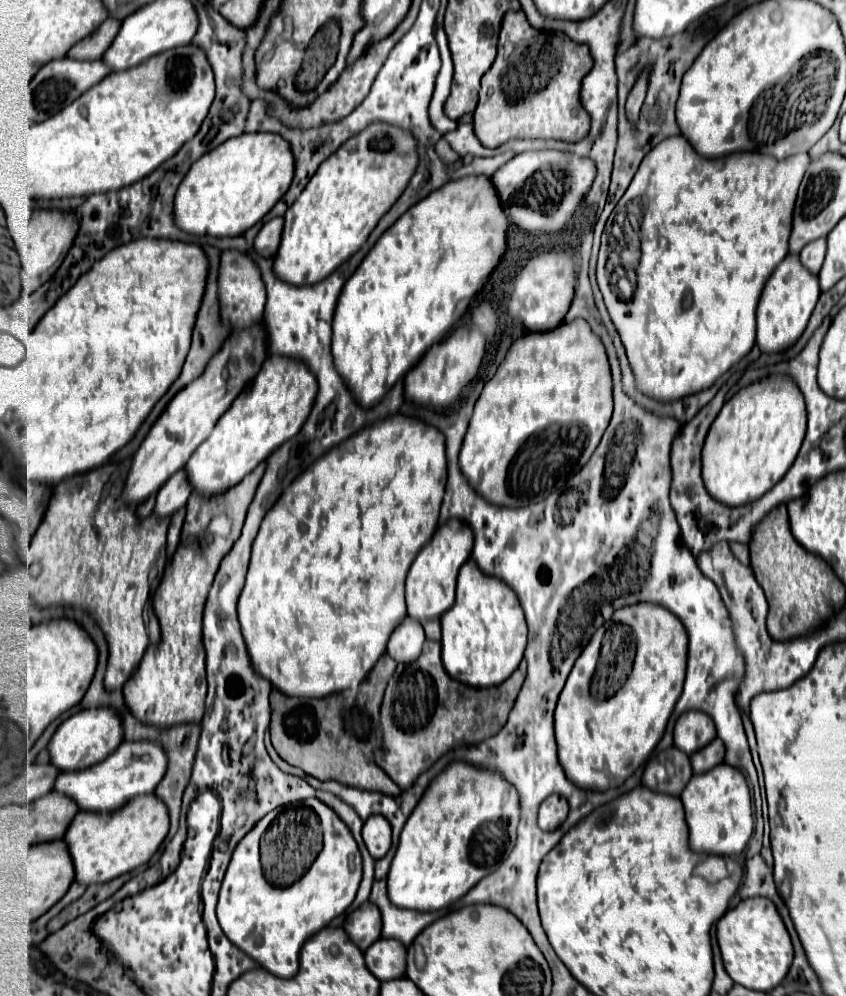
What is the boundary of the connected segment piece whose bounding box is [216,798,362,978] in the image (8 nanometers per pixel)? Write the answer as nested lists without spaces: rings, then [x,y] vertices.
[[[308,798],[304,804],[316,810],[320,824],[324,826],[324,850],[312,864],[312,870],[288,888],[276,888],[266,882],[260,870],[258,852],[258,842],[270,824],[270,818],[266,816],[238,842],[224,876],[216,908],[218,922],[228,940],[242,948],[262,968],[280,978],[292,978],[298,972],[302,944],[352,904],[362,880],[362,858],[348,826],[318,798]]]

